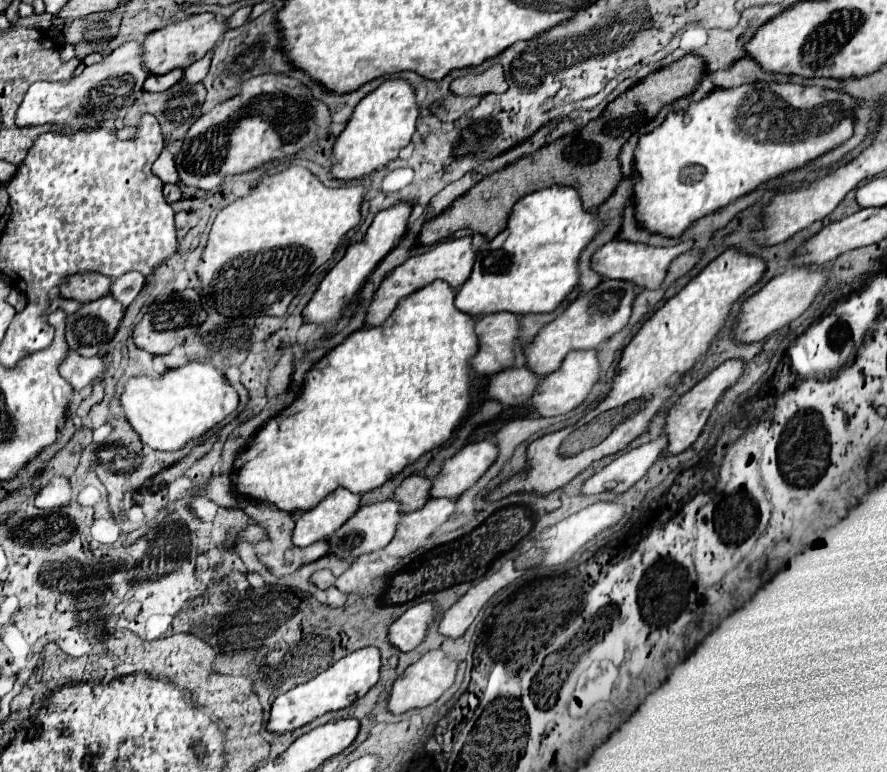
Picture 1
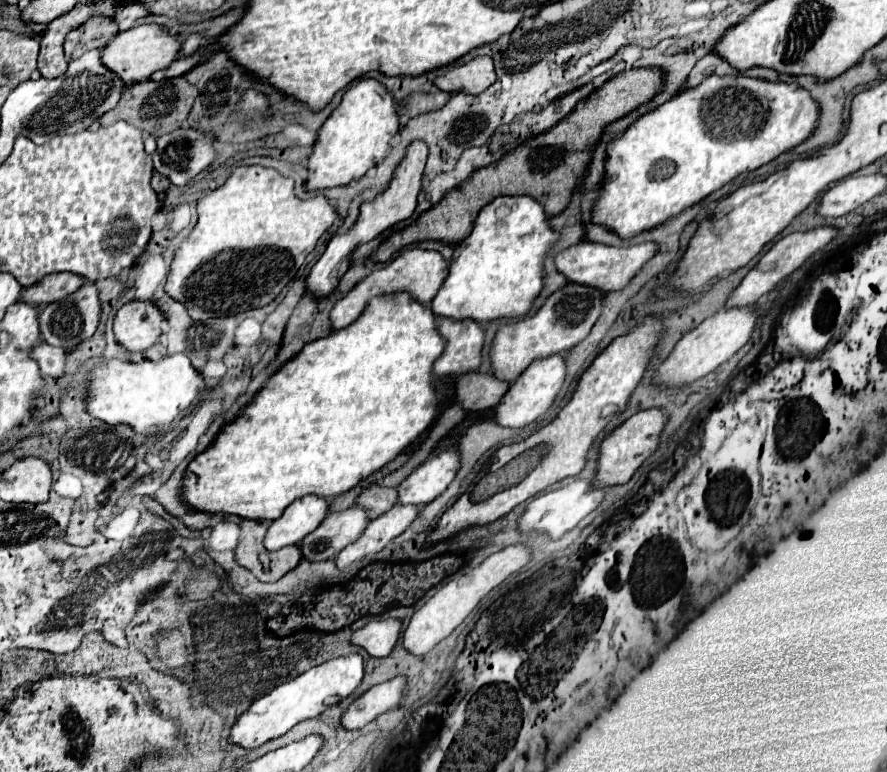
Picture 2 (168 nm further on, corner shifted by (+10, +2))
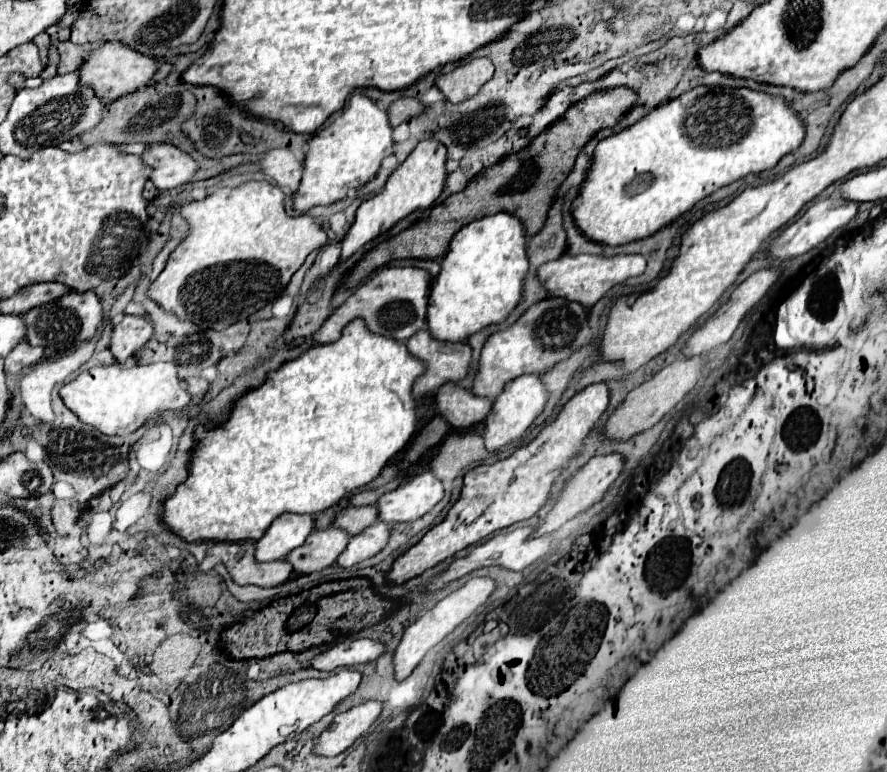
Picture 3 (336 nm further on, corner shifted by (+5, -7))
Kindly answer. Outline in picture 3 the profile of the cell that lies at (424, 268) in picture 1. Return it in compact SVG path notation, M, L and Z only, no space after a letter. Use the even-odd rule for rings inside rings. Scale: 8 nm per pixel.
M388 267L374 275L370 281L362 283L320 327L314 335L314 341L320 345L334 343L340 339L342 329L356 317L364 317L370 331L404 341L414 335L414 331L424 329L426 325L426 309L430 297L432 275L420 267Z

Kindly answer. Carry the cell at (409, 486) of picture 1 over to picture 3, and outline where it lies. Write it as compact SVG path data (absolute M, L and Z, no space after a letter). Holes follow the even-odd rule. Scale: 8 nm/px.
M348 505L346 509L342 509L338 513L334 527L342 527L342 529L350 531L350 535L358 535L360 531L364 531L366 527L370 527L376 521L378 521L378 507L374 507L374 505L362 505L362 507Z

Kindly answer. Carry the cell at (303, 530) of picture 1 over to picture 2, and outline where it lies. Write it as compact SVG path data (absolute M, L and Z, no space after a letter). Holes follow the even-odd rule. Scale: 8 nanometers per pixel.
M303 496L285 508L281 518L273 520L265 534L265 548L279 550L283 546L299 544L305 534L313 532L327 516L329 504L317 496Z

